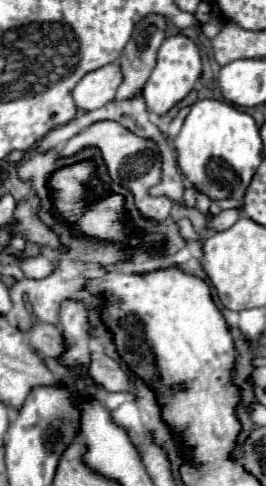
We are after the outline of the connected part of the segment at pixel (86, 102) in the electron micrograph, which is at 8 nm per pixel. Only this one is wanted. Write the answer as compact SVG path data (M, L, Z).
M109 63L101 69L87 73L73 89L73 101L83 111L93 111L103 107L115 97L115 91L123 83L123 75L117 63Z

